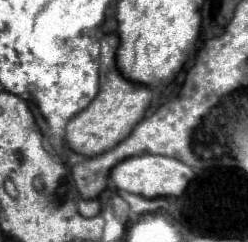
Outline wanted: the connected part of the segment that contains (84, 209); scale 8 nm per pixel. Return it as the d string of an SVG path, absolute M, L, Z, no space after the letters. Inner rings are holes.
M79 199L77 209L83 217L95 217L101 209L101 201L99 199Z

